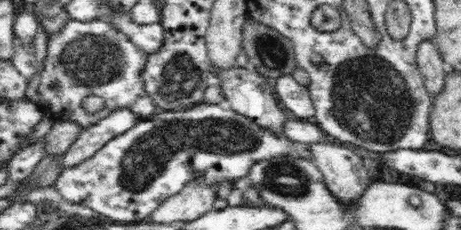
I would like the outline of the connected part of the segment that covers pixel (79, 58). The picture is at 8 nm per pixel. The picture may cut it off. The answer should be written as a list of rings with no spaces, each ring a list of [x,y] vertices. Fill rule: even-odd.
[[[68,19],[62,28],[48,30],[47,33],[46,57],[39,73],[40,85],[34,97],[34,102],[40,106],[45,117],[74,122],[81,130],[85,130],[94,127],[115,111],[130,111],[134,116],[134,124],[148,121],[157,112],[152,100],[146,97],[140,76],[149,55],[122,30],[106,20],[80,22]],[[53,79],[62,83],[58,92],[52,90]],[[86,95],[103,97],[106,107],[94,115],[84,112],[80,103]]]

